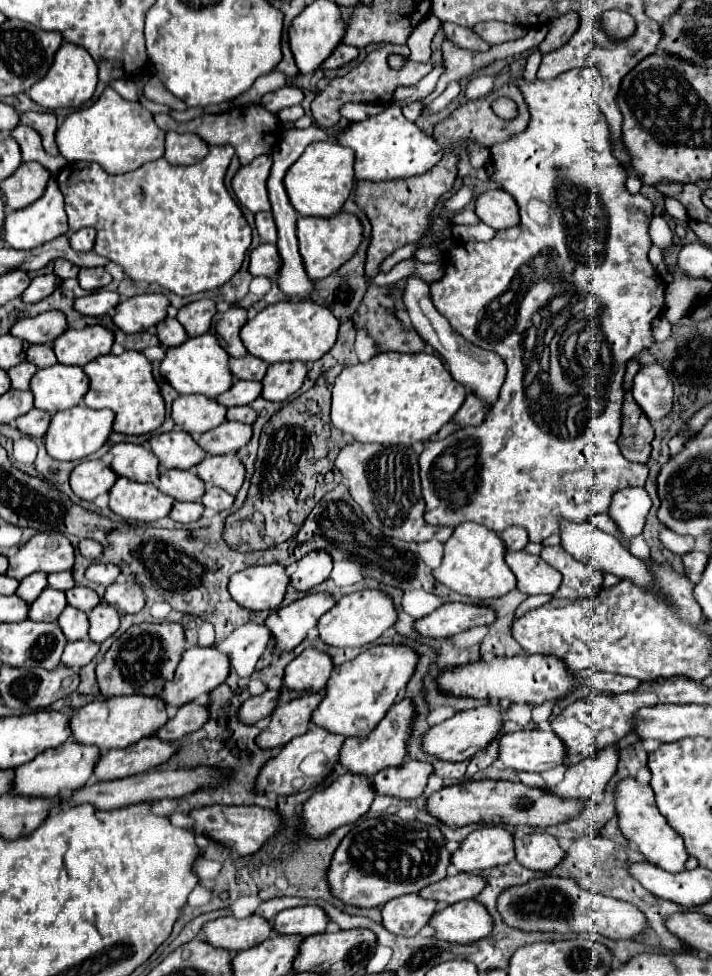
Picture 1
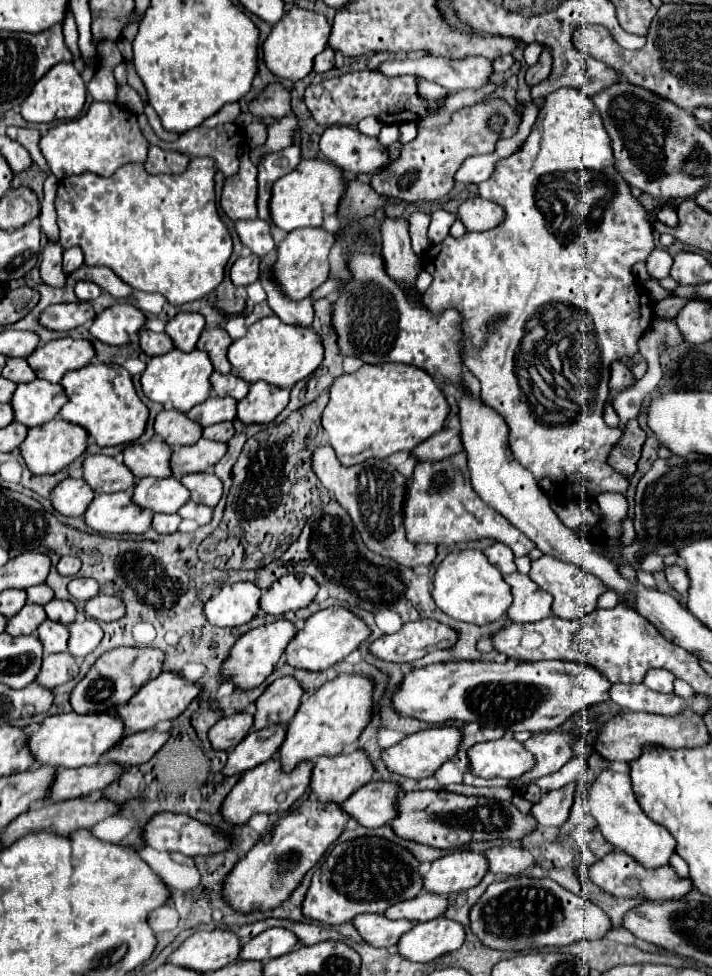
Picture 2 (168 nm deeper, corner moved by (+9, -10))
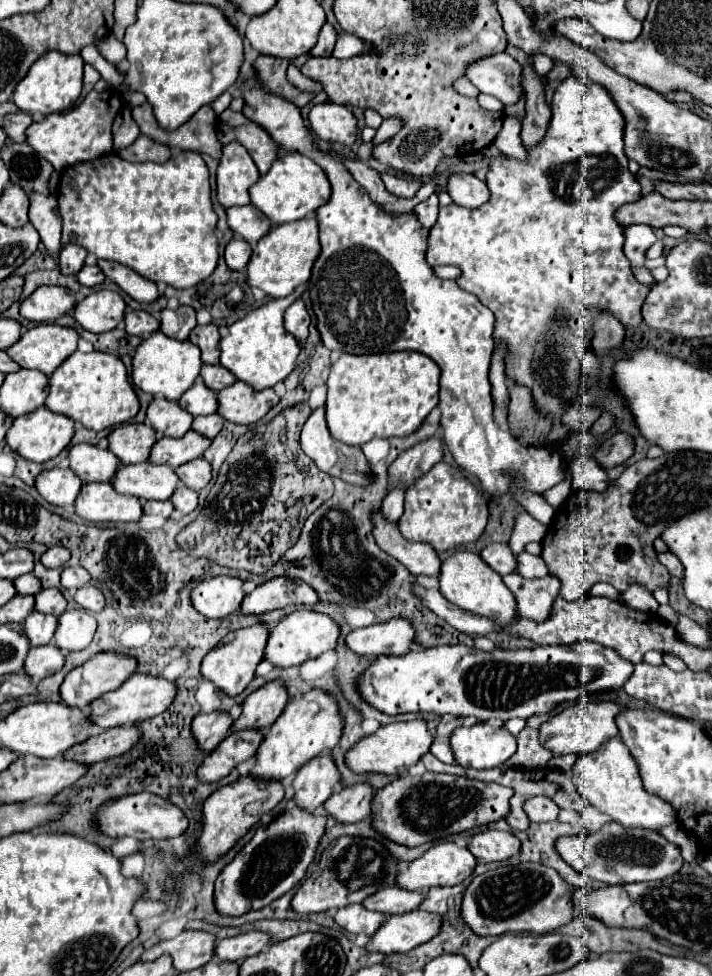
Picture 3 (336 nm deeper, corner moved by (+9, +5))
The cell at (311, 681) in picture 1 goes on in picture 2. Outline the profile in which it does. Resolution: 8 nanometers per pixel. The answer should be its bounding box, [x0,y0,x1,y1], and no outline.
[252,676,304,730]

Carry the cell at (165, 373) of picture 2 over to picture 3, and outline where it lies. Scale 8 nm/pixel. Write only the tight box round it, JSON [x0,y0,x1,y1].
[132,331,202,401]

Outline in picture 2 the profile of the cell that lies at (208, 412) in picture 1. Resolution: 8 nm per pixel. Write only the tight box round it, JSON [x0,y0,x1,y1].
[154,410,202,446]

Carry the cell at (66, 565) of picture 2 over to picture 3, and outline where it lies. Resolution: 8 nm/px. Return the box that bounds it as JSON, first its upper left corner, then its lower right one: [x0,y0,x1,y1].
[42,545,70,567]

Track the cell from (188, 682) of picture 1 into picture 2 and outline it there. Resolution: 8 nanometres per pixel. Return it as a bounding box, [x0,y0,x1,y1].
[114,672,200,734]

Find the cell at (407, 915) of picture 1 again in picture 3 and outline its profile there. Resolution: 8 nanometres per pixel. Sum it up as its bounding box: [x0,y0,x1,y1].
[334,903,386,935]

